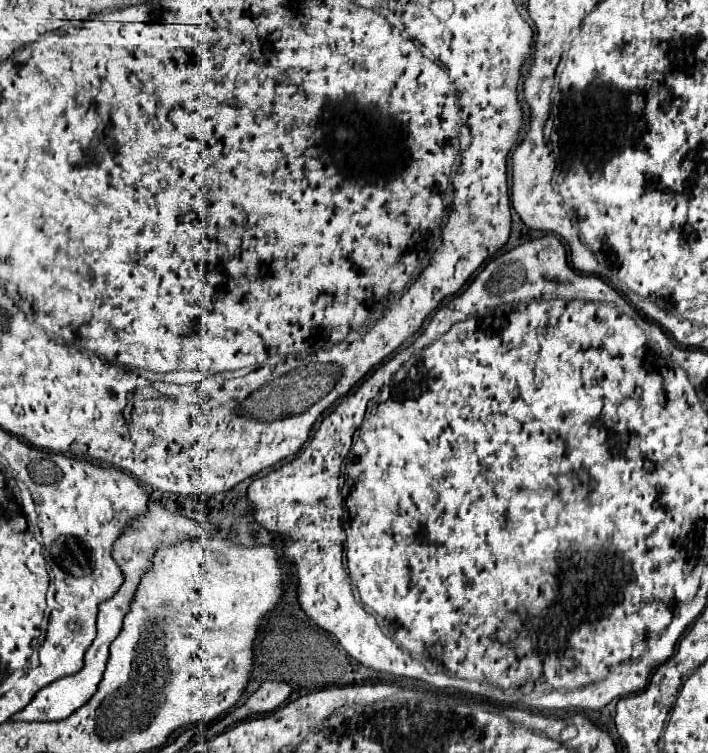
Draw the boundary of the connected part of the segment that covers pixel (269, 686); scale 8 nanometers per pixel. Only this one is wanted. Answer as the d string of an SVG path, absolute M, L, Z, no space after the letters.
M266 681L258 687L258 691L246 699L244 705L232 709L222 721L224 725L228 723L236 723L236 721L242 721L250 715L258 715L258 713L270 713L274 711L278 705L282 705L292 693L292 687L284 681Z

